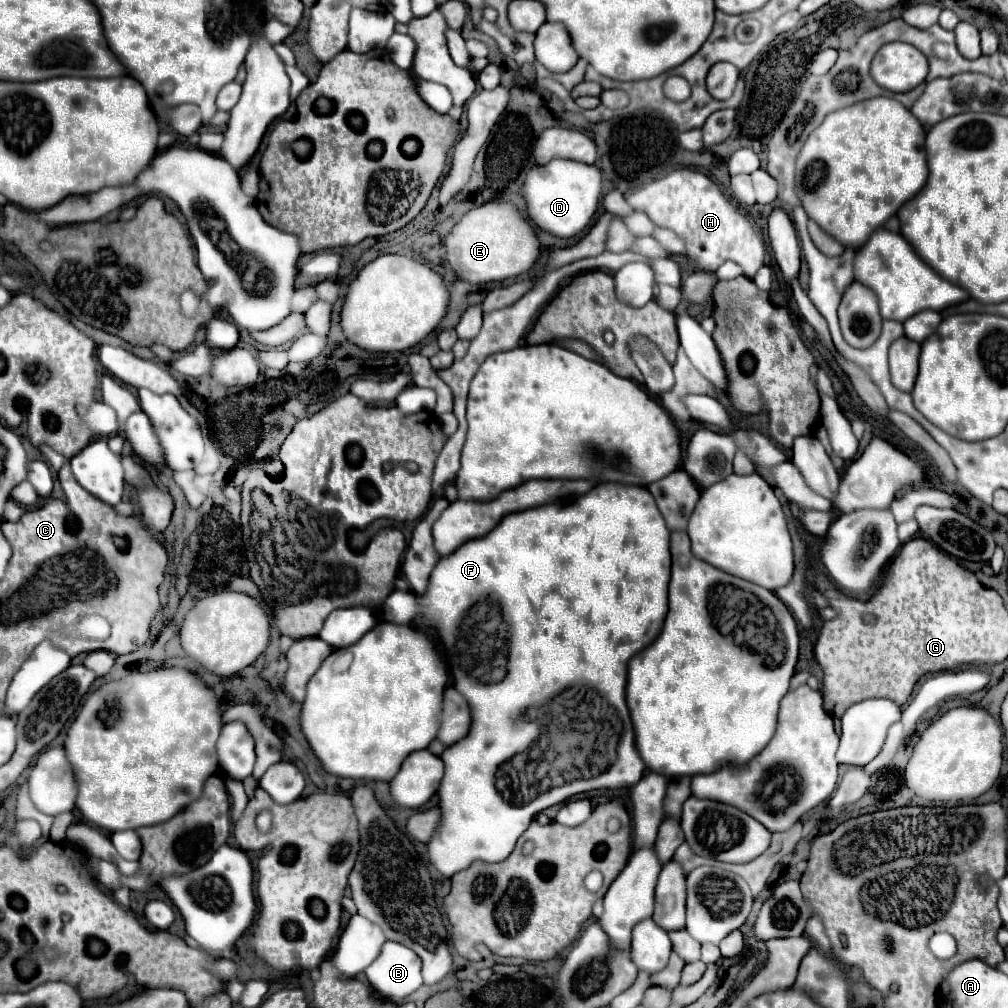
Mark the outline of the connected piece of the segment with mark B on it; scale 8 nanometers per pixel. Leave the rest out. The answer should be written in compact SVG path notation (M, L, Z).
M384 942L378 958L364 974L374 992L392 1004L400 1004L422 986L418 956L410 948L394 942Z

